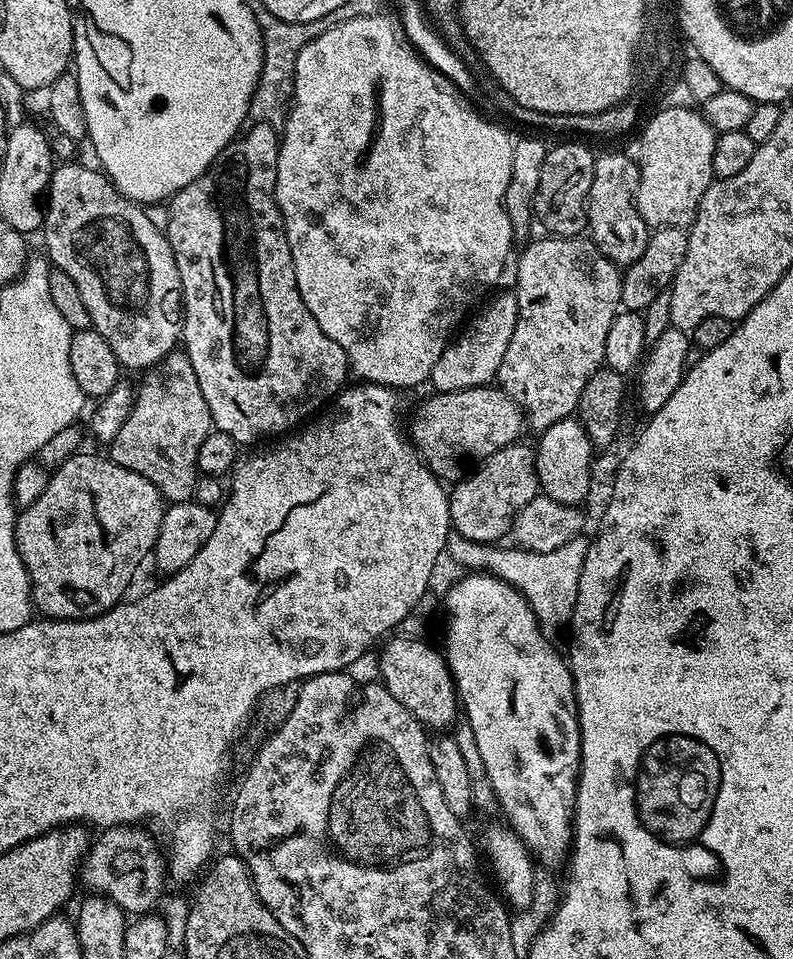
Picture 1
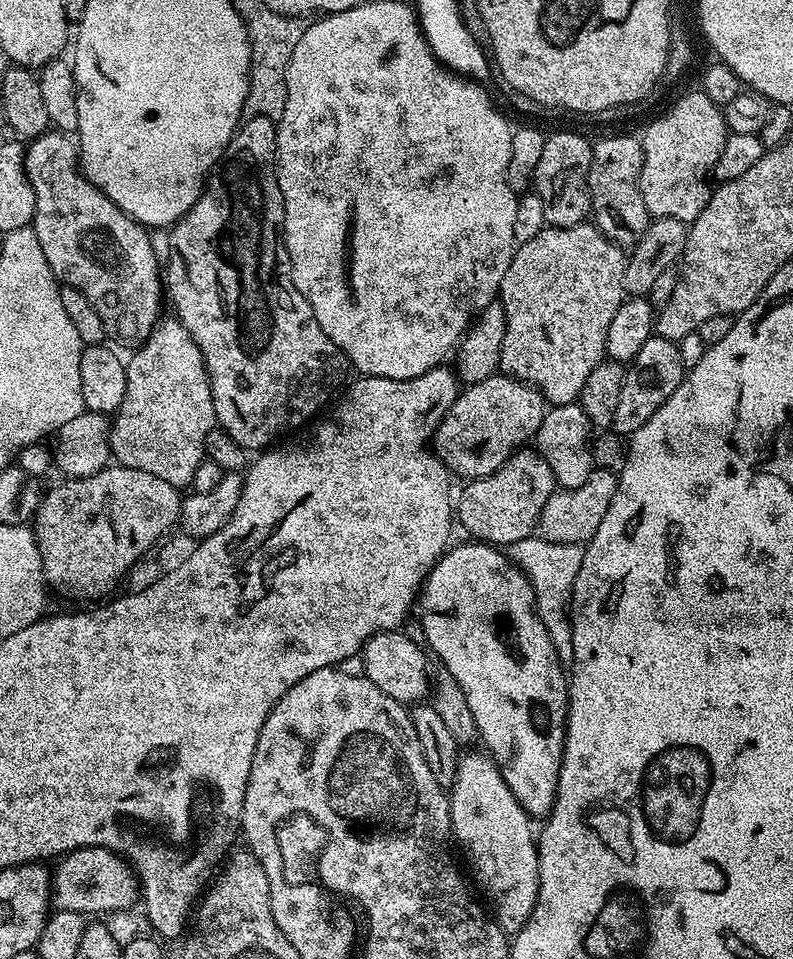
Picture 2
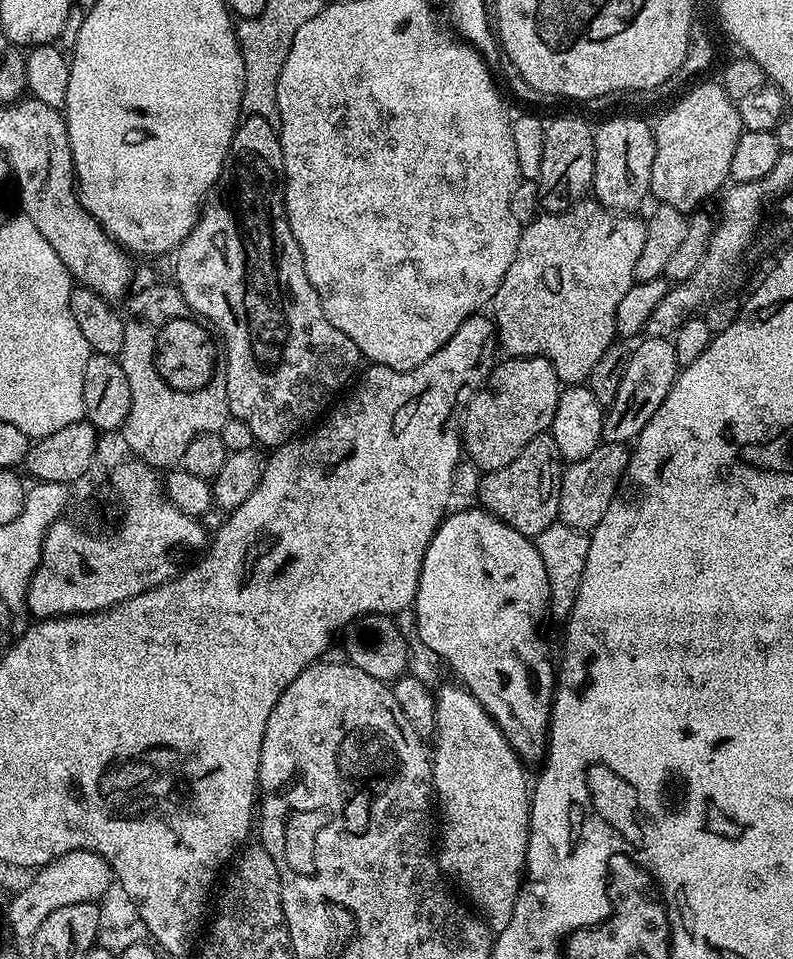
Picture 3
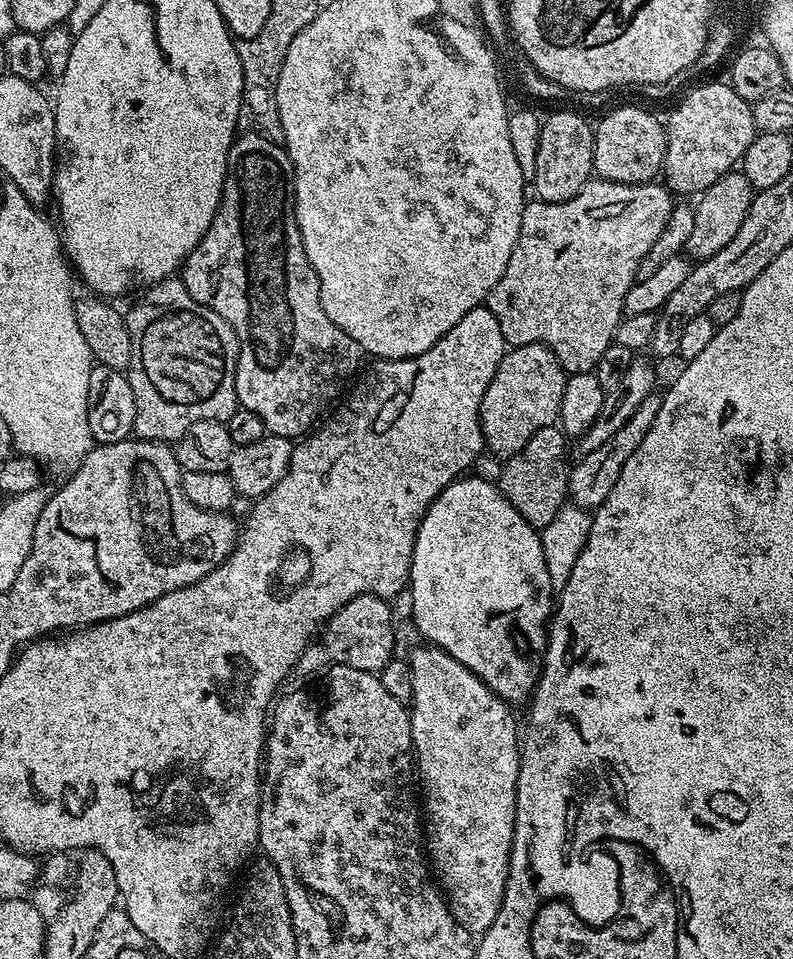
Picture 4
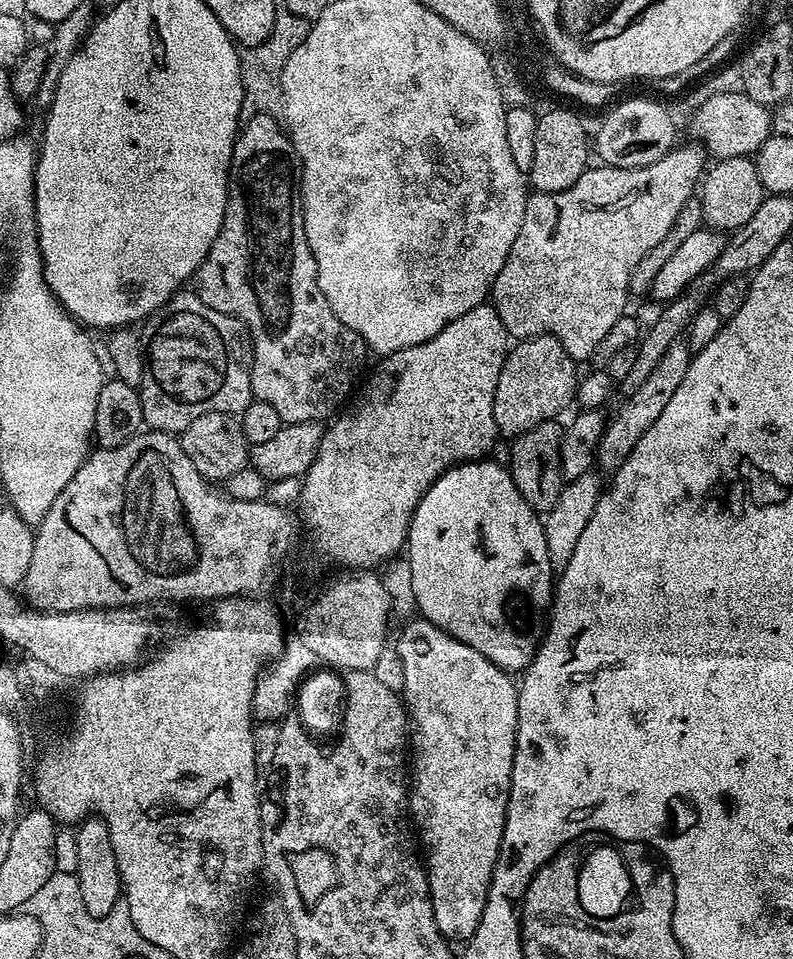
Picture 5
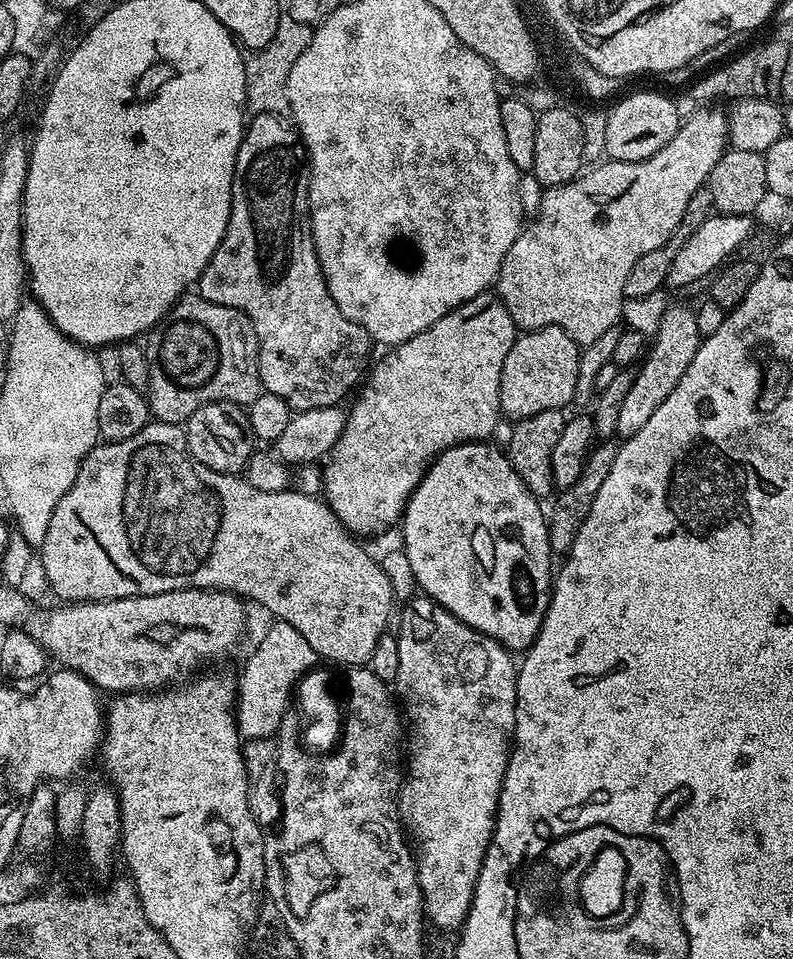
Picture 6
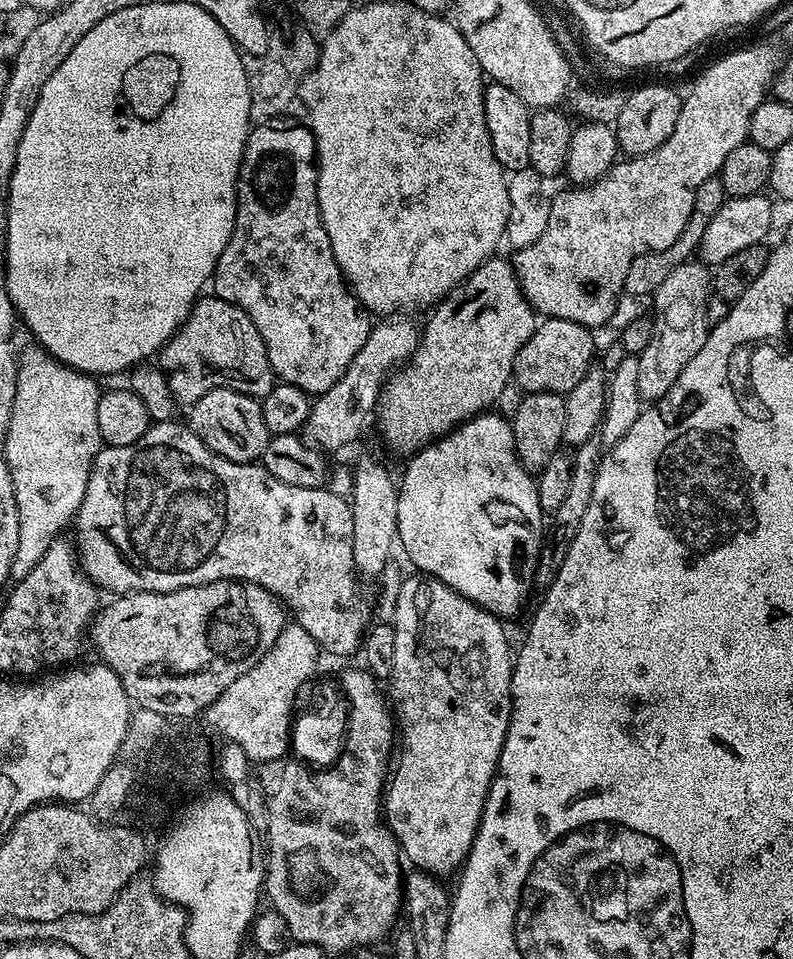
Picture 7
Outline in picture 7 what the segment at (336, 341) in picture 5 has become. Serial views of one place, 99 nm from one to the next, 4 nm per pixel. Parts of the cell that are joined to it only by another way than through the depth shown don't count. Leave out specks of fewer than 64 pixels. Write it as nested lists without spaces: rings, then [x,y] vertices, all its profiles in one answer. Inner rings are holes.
[[[276,122],[257,124],[260,125],[248,133],[240,163],[232,237],[212,271],[210,288],[215,296],[238,306],[254,322],[258,334],[262,334],[277,381],[298,386],[298,390],[315,398],[330,390],[346,374],[374,324],[340,273],[330,238],[322,226],[316,189],[316,137],[312,129],[303,123],[293,128],[279,128]]]

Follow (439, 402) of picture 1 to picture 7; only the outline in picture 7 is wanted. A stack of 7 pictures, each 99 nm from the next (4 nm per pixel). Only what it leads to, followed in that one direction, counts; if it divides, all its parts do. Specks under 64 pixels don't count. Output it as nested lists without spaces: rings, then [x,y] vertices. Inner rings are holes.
[[[541,319],[537,323],[536,333],[528,339],[526,346],[522,346],[522,350],[518,350],[518,358],[514,358],[512,380],[516,381],[525,393],[575,392],[578,382],[582,382],[588,369],[593,367],[594,357],[597,355],[592,336],[594,336],[593,329],[578,322]],[[592,355],[594,355],[593,360]]]

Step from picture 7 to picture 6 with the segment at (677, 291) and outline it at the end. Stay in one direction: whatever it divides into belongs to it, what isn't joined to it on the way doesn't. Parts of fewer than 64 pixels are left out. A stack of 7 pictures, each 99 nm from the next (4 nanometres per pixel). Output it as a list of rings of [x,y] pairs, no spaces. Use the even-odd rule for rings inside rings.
[[[670,304],[662,314],[655,335],[647,345],[642,363],[635,369],[633,386],[622,401],[617,426],[617,433],[621,437],[627,438],[638,434],[638,430],[646,426],[650,414],[654,414],[654,410],[658,410],[658,406],[662,406],[662,402],[670,398],[670,390],[678,386],[678,378],[682,378],[682,374],[686,374],[686,366],[694,362],[694,354],[698,354],[701,339],[695,311],[691,307]]]

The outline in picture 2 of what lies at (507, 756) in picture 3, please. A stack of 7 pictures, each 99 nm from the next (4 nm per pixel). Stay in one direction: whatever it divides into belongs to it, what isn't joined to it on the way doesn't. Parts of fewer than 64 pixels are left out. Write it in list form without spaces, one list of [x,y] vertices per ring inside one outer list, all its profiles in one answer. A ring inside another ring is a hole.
[[[476,752],[460,757],[460,763],[456,766],[456,780],[450,789],[448,809],[452,815],[452,834],[455,843],[460,843],[460,848],[464,851],[469,866],[472,867],[471,879],[474,884],[476,879],[475,887],[477,889],[480,887],[484,891],[483,899],[496,925],[509,934],[520,932],[534,910],[540,885],[540,850],[534,828],[532,832],[533,817],[529,816],[527,810],[518,802],[518,798],[514,798],[510,786],[506,786],[491,756],[487,754],[479,756]]]

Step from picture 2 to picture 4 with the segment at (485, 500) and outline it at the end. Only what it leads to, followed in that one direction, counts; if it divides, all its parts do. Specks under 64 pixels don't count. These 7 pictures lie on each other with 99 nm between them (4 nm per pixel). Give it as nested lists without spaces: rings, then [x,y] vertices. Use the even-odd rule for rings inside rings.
[[[553,426],[538,430],[538,434],[534,434],[534,438],[530,438],[530,442],[526,442],[526,446],[519,454],[507,457],[498,481],[500,492],[508,499],[510,506],[514,506],[514,510],[518,510],[518,514],[522,514],[522,518],[526,518],[526,522],[530,522],[537,530],[550,526],[550,522],[554,522],[554,514],[558,514],[558,510],[564,507],[569,499],[570,460],[564,457],[564,443],[566,443],[566,437],[559,427]]]

